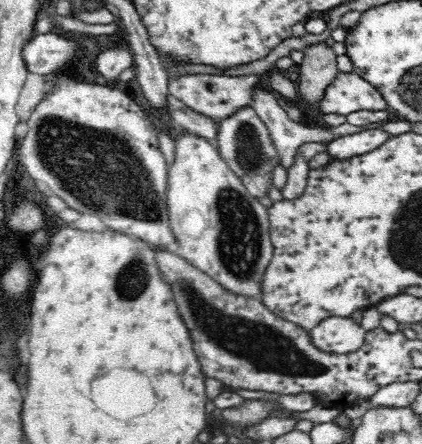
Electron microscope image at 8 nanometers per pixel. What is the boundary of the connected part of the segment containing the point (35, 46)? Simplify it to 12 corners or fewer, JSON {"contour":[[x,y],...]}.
{"contour":[[60,30],[34,33],[23,60],[53,77],[75,63],[81,47]]}

